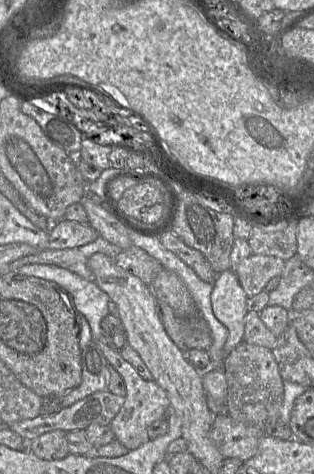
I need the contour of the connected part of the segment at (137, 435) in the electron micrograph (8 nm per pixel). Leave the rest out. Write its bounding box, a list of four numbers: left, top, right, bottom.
[93,336,170,451]

